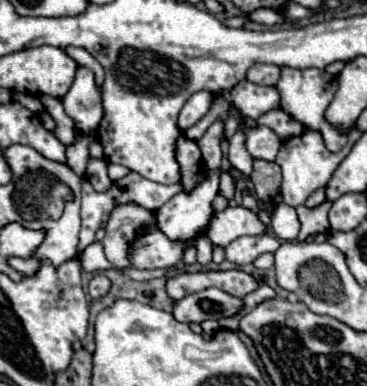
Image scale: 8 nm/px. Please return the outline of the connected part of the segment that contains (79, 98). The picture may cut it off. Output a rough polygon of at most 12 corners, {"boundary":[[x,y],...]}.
{"boundary":[[80,66],[62,98],[80,132],[102,122],[102,88]]}

